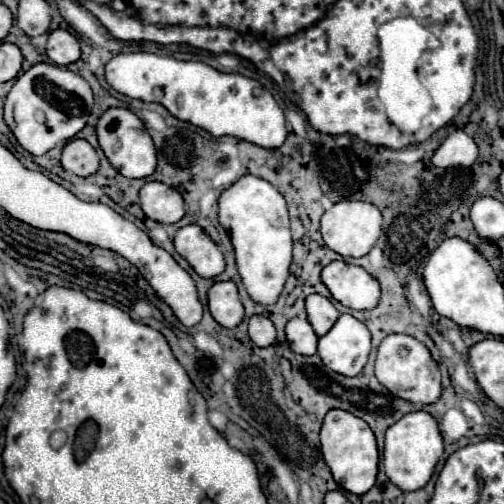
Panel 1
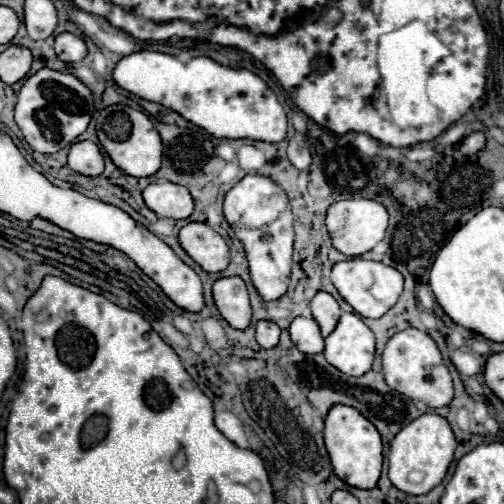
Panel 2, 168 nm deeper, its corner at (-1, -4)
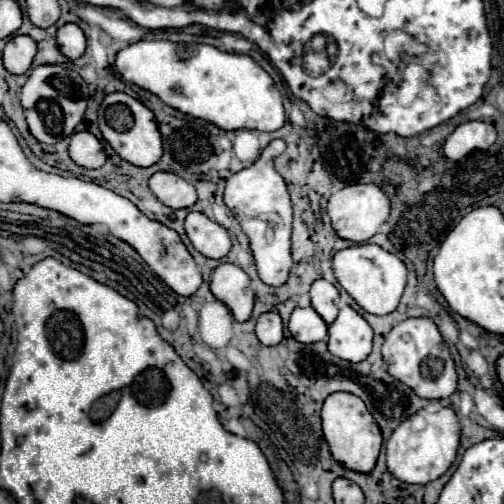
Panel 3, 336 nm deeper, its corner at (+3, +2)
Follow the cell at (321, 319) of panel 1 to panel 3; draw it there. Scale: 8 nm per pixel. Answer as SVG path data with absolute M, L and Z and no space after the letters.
M316 280L310 288L310 298L312 298L312 308L330 326L338 316L338 302L340 302L340 294L334 288L334 284L326 280Z

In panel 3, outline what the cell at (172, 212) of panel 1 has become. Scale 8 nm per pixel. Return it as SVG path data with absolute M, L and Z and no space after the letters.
M156 172L148 182L152 194L168 208L190 208L196 202L196 190L192 184L170 172Z

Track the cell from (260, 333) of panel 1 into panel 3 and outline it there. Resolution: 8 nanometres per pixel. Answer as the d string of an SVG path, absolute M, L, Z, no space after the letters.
M266 312L256 322L256 336L264 346L276 346L282 340L282 318L276 312Z

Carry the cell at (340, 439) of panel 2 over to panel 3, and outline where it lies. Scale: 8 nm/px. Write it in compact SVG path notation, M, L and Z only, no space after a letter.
M348 392L330 394L322 408L322 430L330 452L338 464L362 474L368 474L374 468L382 448L382 434L374 416L368 412L366 404L358 396Z

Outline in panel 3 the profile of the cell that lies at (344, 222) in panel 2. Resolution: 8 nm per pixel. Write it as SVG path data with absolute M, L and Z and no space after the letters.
M352 184L352 186L346 186L346 188L332 194L326 210L328 210L328 216L332 220L332 228L336 230L336 234L340 238L350 240L354 244L364 244L388 220L390 200L376 184Z

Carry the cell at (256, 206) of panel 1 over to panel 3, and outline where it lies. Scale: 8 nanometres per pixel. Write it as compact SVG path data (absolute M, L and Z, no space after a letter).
M284 140L270 142L262 156L250 166L226 180L224 204L234 212L238 224L250 240L250 250L258 268L258 276L268 286L282 286L288 280L292 266L290 234L292 234L292 206L284 178L274 170L274 158L286 150Z

